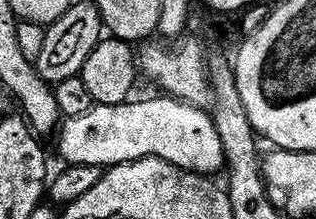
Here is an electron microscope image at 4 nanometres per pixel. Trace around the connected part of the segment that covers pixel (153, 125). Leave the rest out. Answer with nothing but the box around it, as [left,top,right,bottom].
[56,98,223,177]

